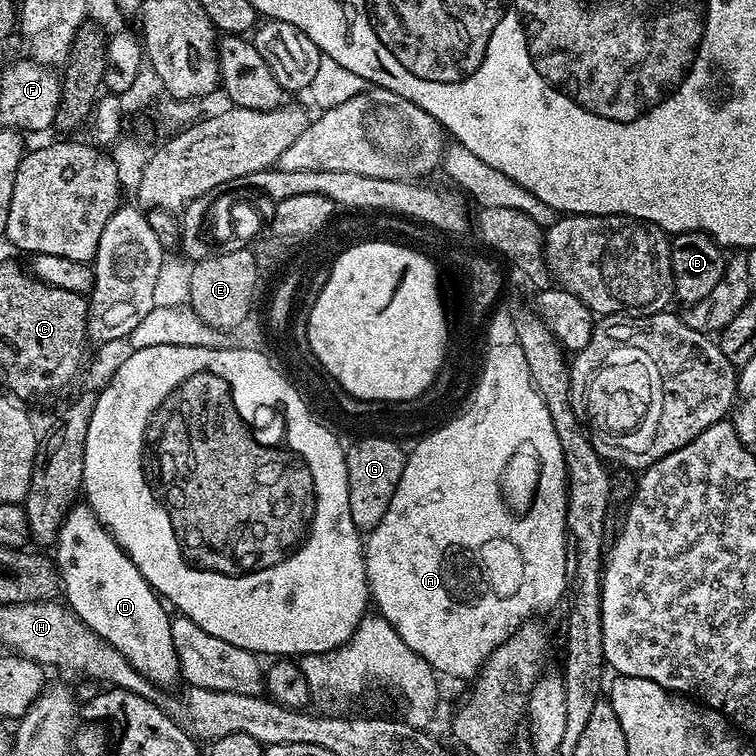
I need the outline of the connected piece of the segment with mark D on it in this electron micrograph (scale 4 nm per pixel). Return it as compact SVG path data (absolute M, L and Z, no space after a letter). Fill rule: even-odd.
M77 503L62 522L60 536L54 545L54 563L60 573L63 599L90 631L97 632L103 640L110 642L110 646L117 648L132 666L156 684L172 686L168 684L174 683L179 676L181 679L182 656L176 653L172 620L168 617L169 609L165 601L149 586L136 563L101 524L87 503Z

